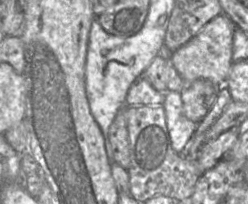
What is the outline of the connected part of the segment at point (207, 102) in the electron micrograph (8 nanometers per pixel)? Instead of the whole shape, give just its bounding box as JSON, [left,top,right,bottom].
[180,79,221,123]

